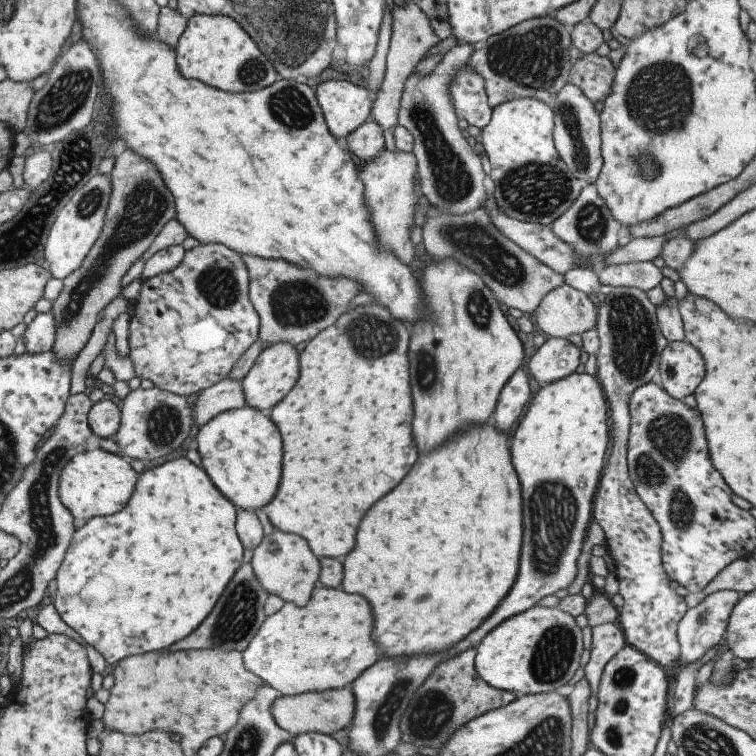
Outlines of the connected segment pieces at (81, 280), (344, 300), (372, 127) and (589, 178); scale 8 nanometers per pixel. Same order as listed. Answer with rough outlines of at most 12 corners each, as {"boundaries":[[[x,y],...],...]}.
{"boundaries":[[[125,148],[104,223],[51,302],[59,360],[95,316],[165,222],[173,197]],[[241,256],[267,346],[311,340],[357,286]],[[363,122],[343,145],[361,160],[375,158],[385,146],[382,128]],[[577,86],[555,94],[552,141],[573,178],[602,166],[599,114]]]}

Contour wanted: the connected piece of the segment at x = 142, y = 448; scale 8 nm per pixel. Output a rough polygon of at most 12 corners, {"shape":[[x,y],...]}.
{"shape":[[152,387],[120,403],[126,459],[175,452],[195,426],[184,396]]}

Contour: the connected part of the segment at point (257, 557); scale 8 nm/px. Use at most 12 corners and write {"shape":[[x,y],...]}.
{"shape":[[274,530],[249,562],[261,590],[297,608],[317,587],[318,557]]}

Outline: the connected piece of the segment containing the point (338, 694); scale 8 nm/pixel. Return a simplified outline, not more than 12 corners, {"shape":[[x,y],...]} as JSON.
{"shape":[[351,686],[281,695],[273,720],[292,738],[351,724]]}

